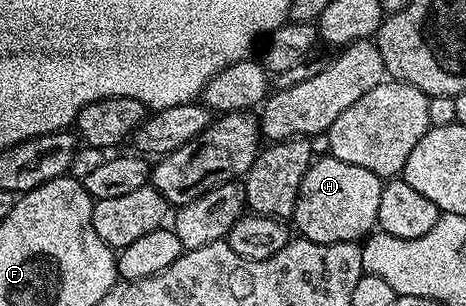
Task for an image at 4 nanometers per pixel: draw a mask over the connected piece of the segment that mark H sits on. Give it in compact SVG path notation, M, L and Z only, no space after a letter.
M323 154L323 159L315 158L310 168L300 181L298 196L292 216L293 226L298 226L297 234L308 241L317 243L352 243L365 240L375 230L380 213L380 193L383 176L372 173L368 169L360 169L360 165L348 165L348 161L340 161L335 155Z

